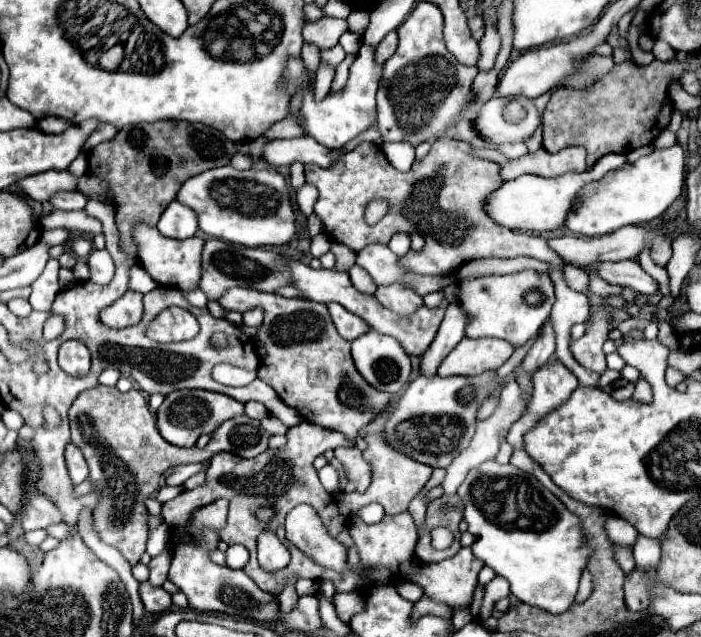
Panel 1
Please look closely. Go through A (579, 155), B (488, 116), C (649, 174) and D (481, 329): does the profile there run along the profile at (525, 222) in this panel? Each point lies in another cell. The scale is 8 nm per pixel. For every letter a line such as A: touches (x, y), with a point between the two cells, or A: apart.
A: touches (544, 176)
B: apart
C: touches (574, 203)
D: apart

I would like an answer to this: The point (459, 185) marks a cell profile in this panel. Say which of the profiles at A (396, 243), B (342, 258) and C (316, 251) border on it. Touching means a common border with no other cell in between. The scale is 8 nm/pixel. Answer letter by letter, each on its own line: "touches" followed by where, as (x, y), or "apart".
A: touches (398, 232)
B: touches (344, 246)
C: touches (327, 236)

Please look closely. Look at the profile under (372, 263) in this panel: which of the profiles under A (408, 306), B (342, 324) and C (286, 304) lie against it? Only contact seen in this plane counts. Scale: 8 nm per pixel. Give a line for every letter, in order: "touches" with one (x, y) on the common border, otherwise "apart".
A: touches (404, 287)
B: apart
C: apart

